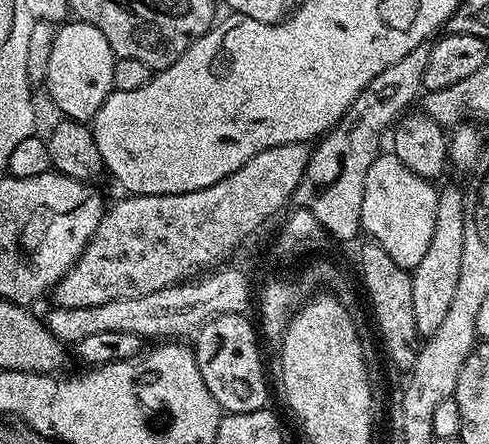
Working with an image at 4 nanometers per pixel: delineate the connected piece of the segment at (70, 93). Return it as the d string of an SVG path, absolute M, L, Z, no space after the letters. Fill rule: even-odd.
M71 18L56 27L53 51L49 53L47 63L45 89L66 119L94 121L97 110L101 110L105 98L109 98L113 91L113 66L116 59L115 51L109 46L105 34L97 30L97 26Z

